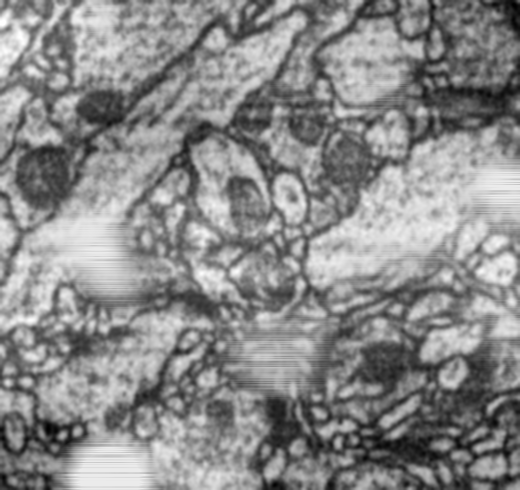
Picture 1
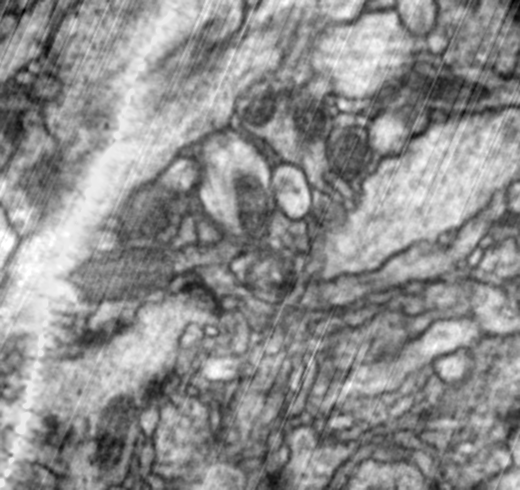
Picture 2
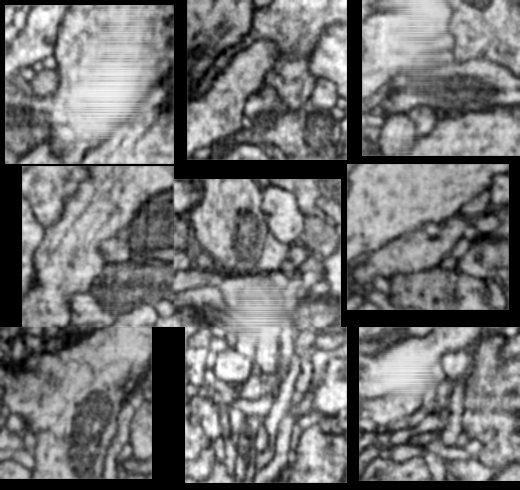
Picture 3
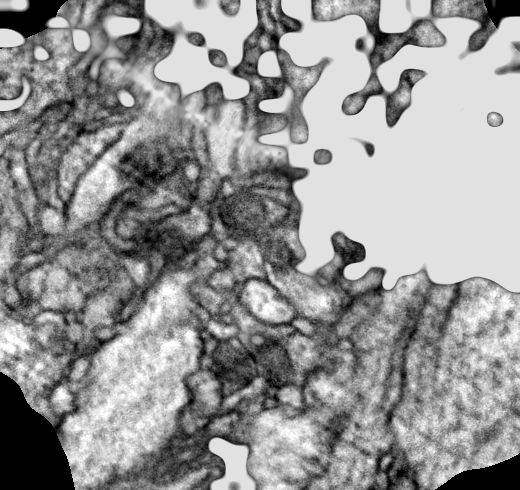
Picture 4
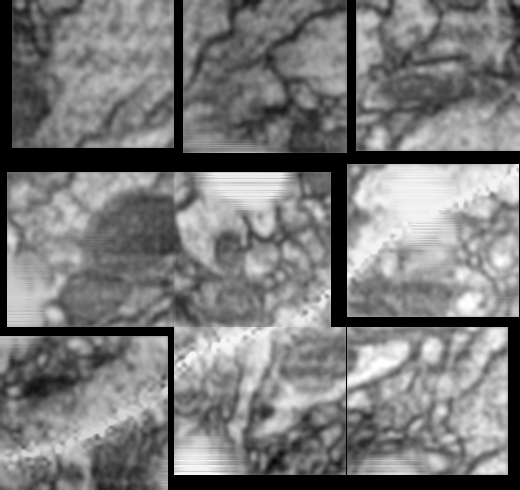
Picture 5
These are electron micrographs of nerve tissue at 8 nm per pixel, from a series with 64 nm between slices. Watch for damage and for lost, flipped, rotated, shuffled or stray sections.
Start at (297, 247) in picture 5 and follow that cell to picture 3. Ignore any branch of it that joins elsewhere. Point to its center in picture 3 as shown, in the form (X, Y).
(296, 254)

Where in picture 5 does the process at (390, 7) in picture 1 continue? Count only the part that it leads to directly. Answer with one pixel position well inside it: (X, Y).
(375, 0)

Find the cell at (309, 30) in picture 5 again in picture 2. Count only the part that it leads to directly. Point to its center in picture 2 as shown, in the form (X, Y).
(364, 56)

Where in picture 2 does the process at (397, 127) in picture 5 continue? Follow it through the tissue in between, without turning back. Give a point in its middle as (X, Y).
(419, 113)

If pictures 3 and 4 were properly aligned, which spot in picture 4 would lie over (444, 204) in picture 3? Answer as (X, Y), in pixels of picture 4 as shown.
(105, 361)

